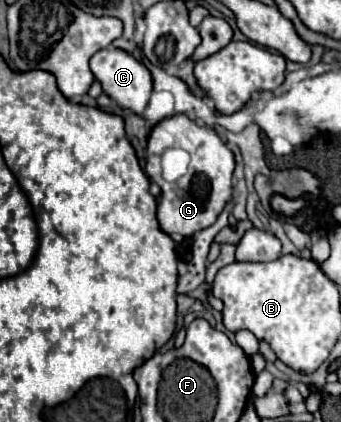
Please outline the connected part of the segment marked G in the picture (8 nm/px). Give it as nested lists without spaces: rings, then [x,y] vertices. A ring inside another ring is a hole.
[[[175,114],[155,124],[147,142],[145,172],[161,188],[157,220],[163,232],[167,234],[177,232],[181,236],[191,236],[211,226],[225,208],[225,204],[231,200],[233,170],[235,170],[235,156],[213,128],[199,126],[187,114]],[[165,148],[183,148],[185,152],[191,154],[191,164],[187,174],[175,182],[167,182],[161,176],[161,154],[165,152]]]

